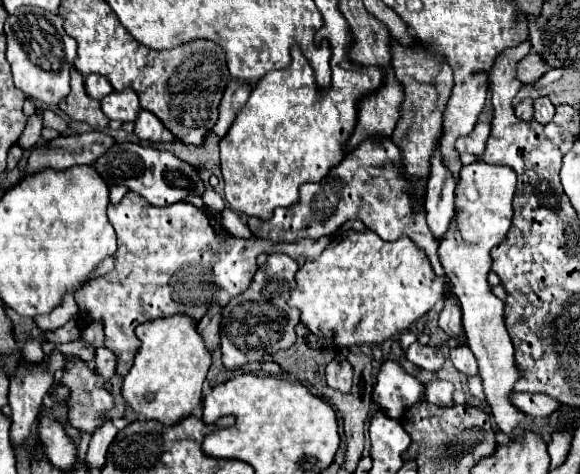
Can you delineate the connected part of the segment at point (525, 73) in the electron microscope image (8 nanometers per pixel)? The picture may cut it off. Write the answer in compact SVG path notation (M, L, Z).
M528 53L524 59L518 61L516 65L516 77L522 83L534 83L538 77L542 77L546 73L546 65L542 63L540 57L536 57L536 53Z

